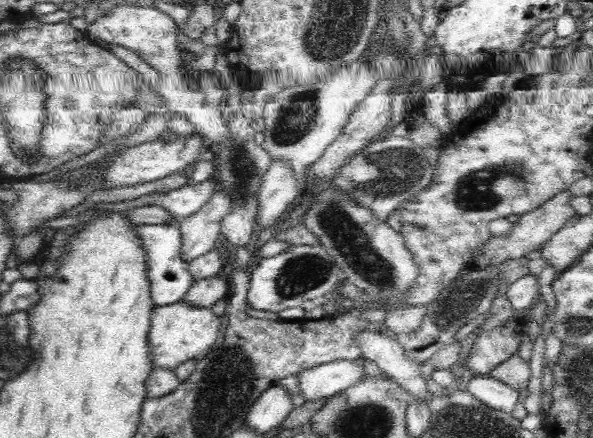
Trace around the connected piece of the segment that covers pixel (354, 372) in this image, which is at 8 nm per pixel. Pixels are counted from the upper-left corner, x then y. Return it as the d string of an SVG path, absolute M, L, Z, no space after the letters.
M362 357L340 359L302 370L299 372L299 391L308 401L318 401L322 397L331 398L333 394L368 376L365 372L366 363Z

